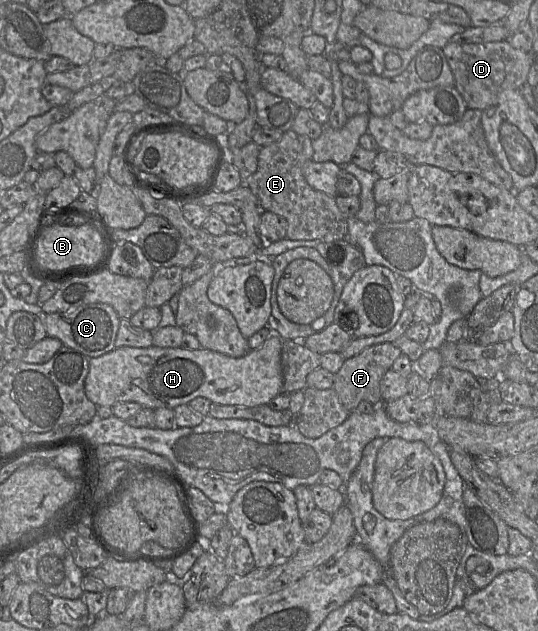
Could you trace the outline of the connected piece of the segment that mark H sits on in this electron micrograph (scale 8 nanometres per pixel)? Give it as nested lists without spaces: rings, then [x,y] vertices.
[[[272,334],[263,345],[239,358],[208,349],[120,347],[89,359],[89,372],[84,390],[98,406],[136,402],[150,409],[174,409],[197,397],[212,403],[236,407],[257,407],[268,403],[283,391],[281,351],[283,340]]]

